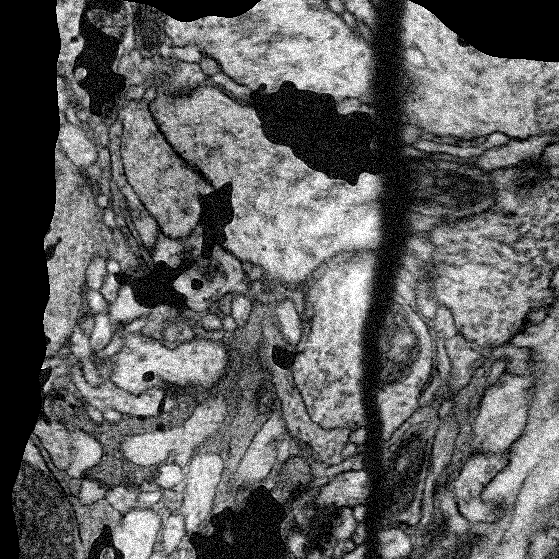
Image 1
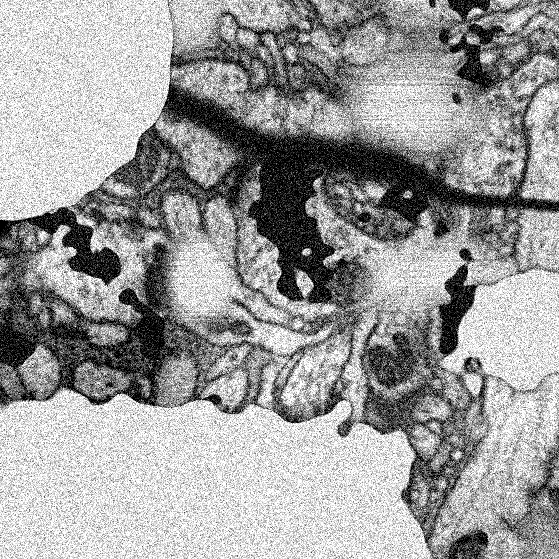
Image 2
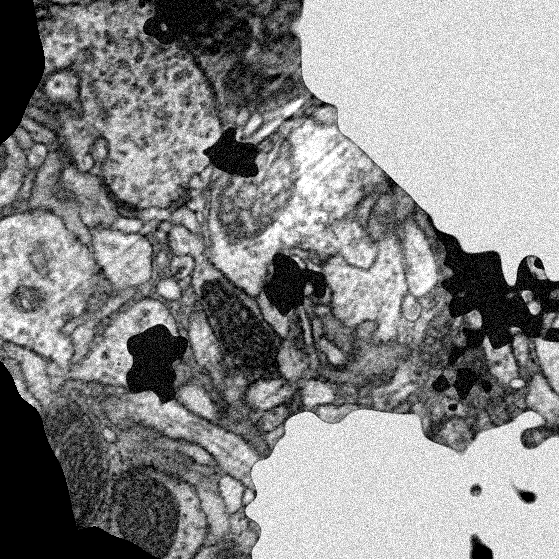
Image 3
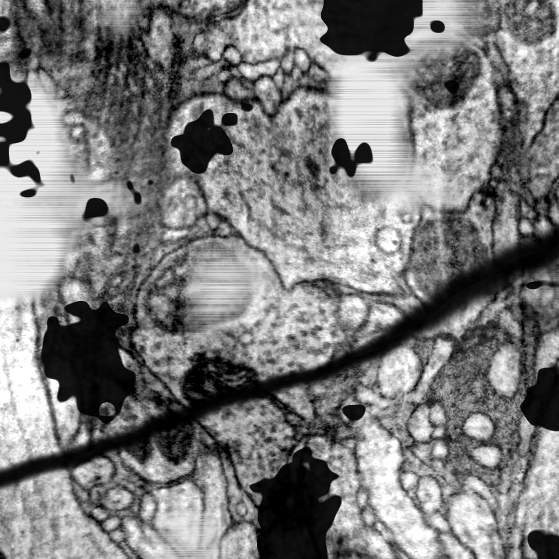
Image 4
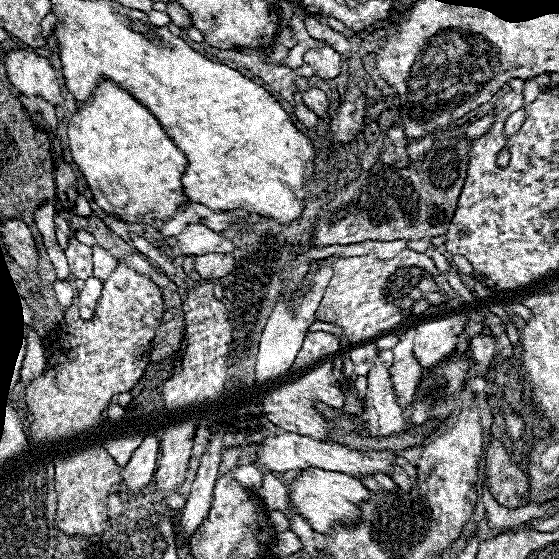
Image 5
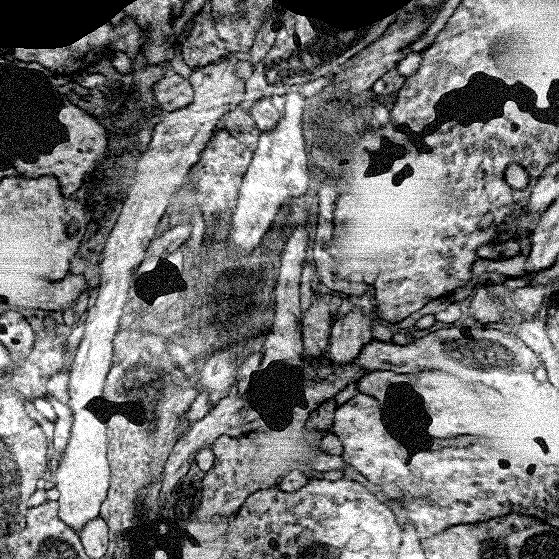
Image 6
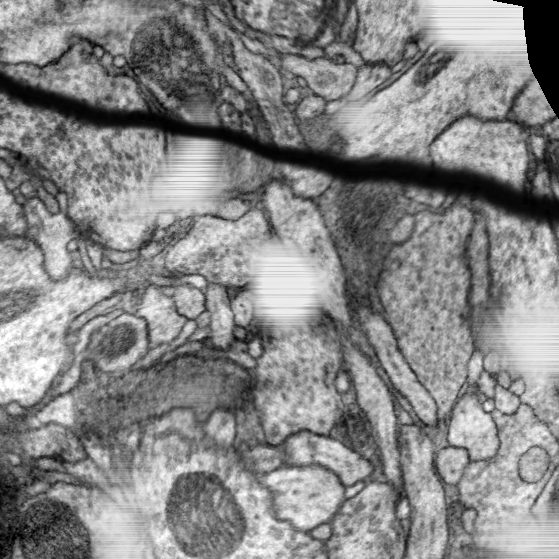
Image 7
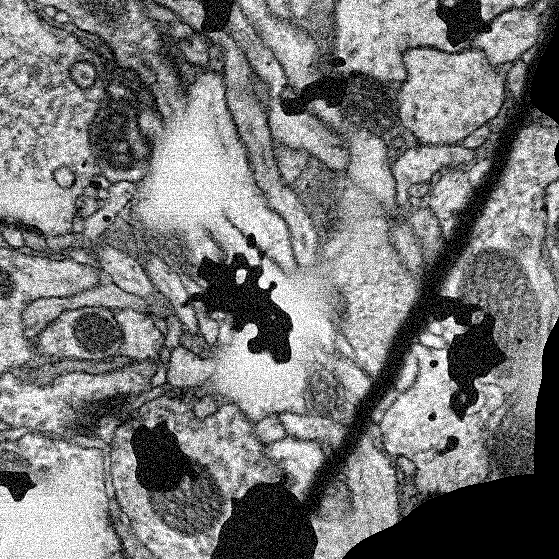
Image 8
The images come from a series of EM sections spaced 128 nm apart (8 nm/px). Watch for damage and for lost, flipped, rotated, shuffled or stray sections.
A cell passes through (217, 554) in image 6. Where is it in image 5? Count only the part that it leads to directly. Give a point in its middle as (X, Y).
(327, 495)

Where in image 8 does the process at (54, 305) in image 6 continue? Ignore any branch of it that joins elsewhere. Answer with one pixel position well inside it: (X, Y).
(418, 165)

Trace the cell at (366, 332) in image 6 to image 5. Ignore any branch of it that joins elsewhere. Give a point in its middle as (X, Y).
(406, 372)

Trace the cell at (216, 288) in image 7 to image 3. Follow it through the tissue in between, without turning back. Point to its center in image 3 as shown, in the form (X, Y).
(292, 364)

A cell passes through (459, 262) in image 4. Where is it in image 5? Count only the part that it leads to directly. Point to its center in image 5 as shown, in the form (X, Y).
(197, 240)

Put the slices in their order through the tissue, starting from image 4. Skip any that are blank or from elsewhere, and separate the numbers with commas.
4, 2, 1, 3, 5, 7, 8, 6

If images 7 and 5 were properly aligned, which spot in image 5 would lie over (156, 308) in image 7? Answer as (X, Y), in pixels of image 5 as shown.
(449, 327)

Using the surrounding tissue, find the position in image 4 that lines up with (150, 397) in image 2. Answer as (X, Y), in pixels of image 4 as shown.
(418, 405)

